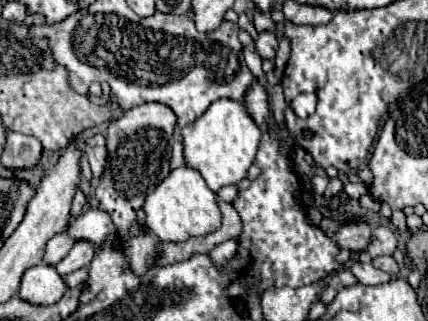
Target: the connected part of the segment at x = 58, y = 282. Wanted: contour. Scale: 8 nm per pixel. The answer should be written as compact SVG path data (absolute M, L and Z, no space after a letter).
M38 264L24 272L22 284L20 284L20 298L32 304L56 304L60 296L66 292L64 278L56 272L54 266Z

